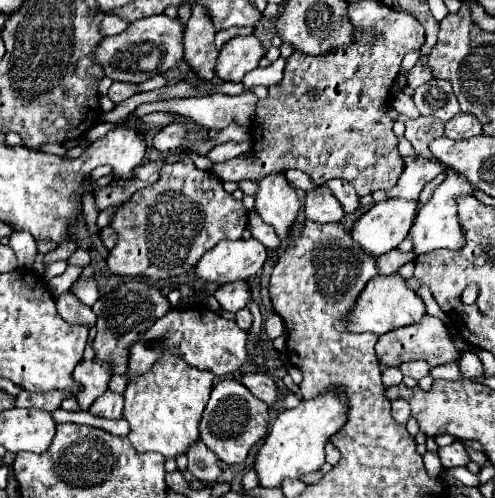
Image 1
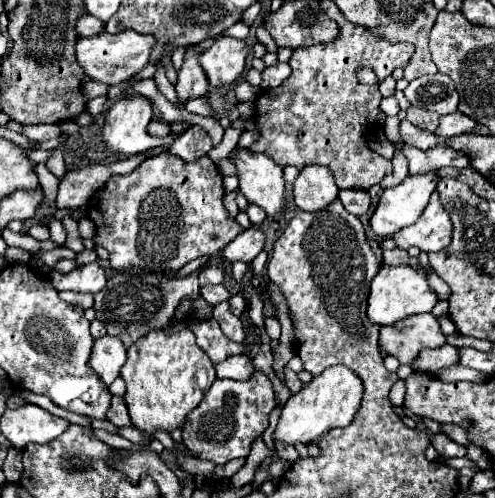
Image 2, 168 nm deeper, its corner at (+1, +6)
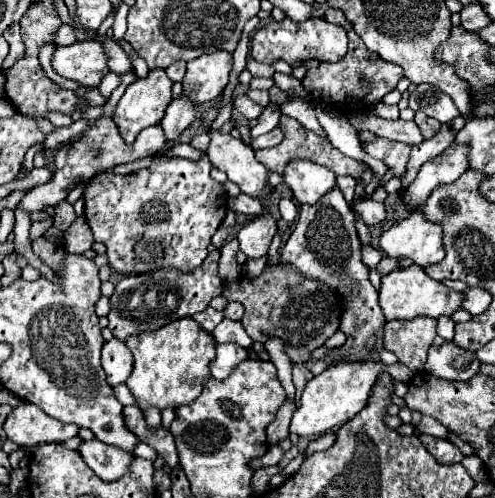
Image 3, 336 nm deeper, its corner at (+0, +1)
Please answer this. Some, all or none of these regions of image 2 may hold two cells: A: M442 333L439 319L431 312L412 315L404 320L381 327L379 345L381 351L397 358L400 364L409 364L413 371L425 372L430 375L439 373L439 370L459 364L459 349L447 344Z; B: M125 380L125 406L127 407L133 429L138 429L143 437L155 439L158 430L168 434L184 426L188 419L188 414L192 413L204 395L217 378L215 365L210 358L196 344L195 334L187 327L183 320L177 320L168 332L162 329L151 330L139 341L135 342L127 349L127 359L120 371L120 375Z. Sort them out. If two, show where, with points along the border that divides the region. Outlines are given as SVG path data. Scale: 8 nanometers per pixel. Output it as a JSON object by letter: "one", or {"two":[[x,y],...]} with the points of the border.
{"A":{"two":[[446,343],[433,348],[425,347],[409,365]]},"B":"one"}

